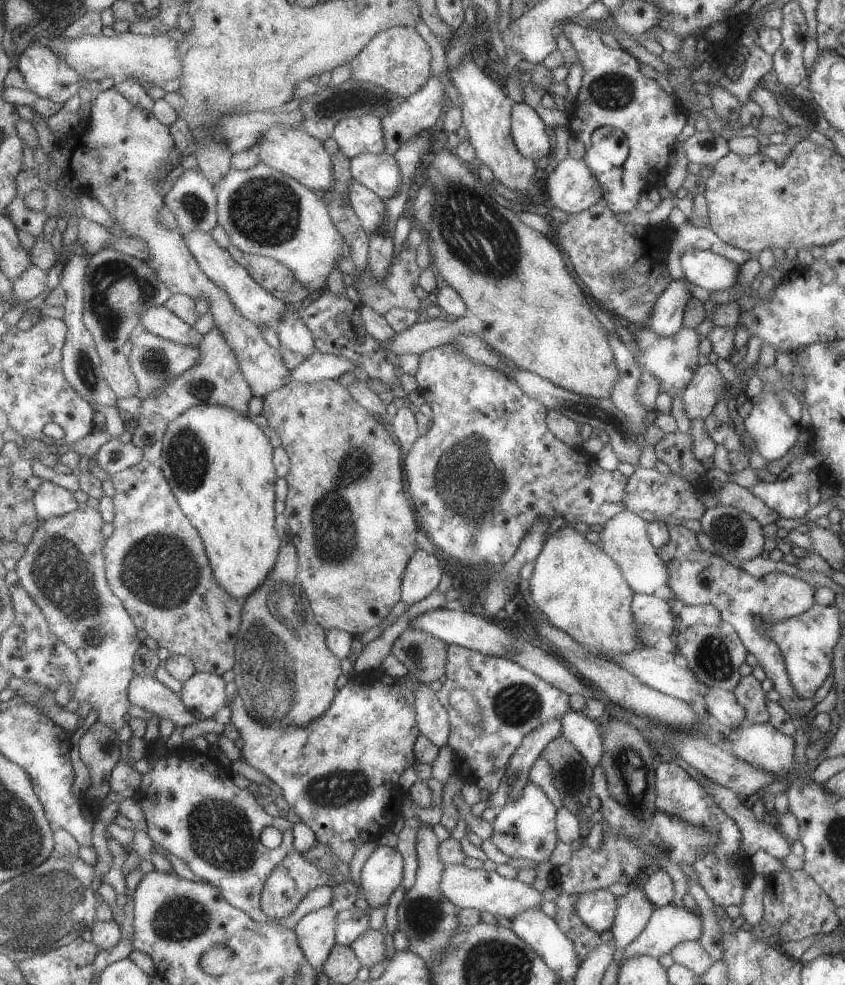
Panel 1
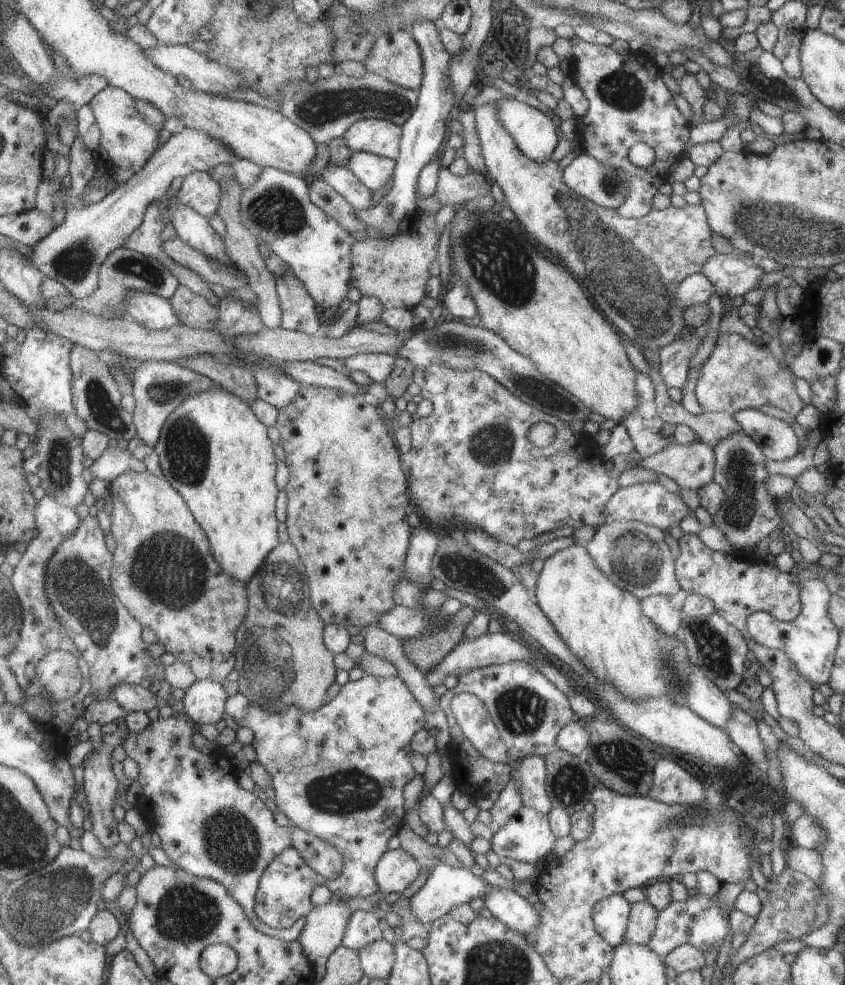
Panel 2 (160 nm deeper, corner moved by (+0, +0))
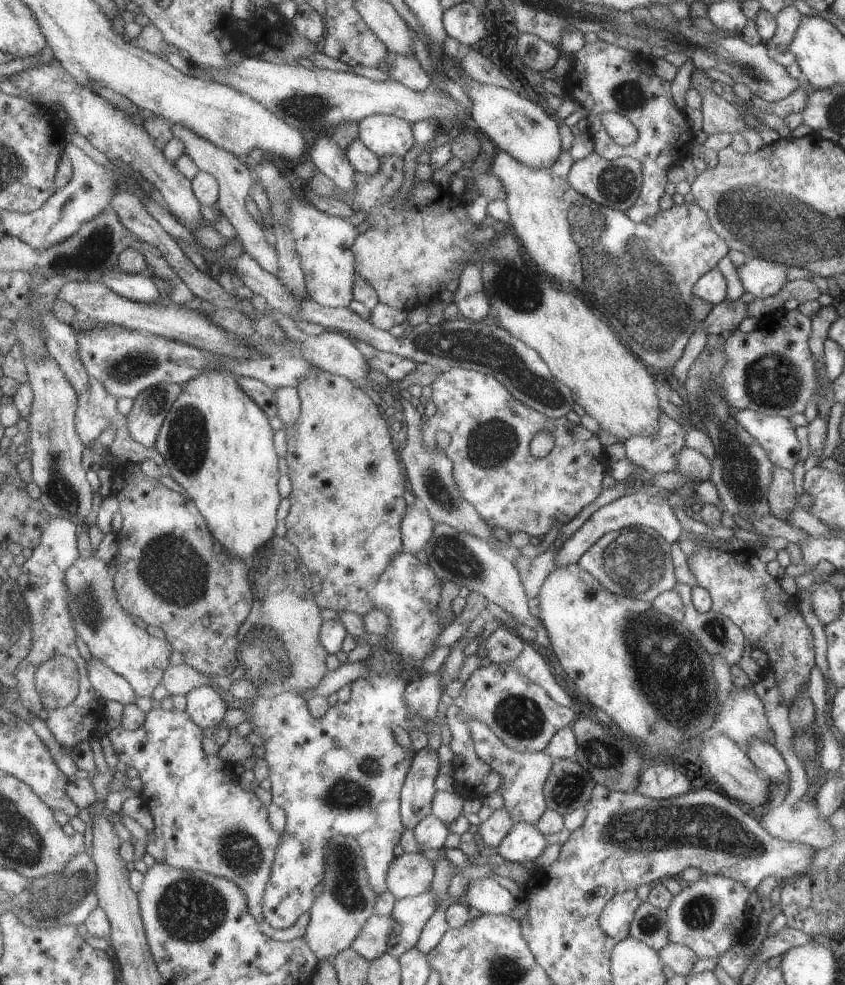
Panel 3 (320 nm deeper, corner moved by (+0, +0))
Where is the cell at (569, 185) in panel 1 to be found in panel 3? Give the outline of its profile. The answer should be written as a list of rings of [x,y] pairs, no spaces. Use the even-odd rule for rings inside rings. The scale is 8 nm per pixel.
[[[589,153],[582,159],[575,161],[569,175],[570,183],[576,188],[581,196],[597,204],[615,209],[616,211],[627,210],[640,196],[640,188],[643,184],[643,172],[640,162],[631,157],[617,157],[611,161],[605,160],[597,153]]]

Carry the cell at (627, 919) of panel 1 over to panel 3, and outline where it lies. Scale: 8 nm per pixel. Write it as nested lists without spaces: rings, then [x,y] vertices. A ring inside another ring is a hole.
[[[647,901],[636,908],[628,934],[635,940],[658,951],[668,942],[666,911],[651,906]]]

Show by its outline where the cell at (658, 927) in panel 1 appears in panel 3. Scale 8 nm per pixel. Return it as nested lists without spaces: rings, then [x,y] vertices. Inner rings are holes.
[[[701,873],[695,882],[683,883],[682,889],[675,896],[672,896],[671,902],[665,910],[669,942],[688,946],[698,959],[719,958],[729,946],[737,942],[739,933],[753,915],[747,906],[749,893],[743,884],[718,874]]]

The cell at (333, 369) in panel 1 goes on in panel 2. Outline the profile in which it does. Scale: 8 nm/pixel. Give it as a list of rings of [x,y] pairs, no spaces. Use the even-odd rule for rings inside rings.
[[[363,353],[346,358],[344,364],[348,372],[361,370],[373,381],[384,384],[395,370],[396,357],[385,353]]]

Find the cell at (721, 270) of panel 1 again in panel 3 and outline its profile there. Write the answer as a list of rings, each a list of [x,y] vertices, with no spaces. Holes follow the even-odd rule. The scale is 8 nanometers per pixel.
[[[750,257],[744,258],[743,264],[737,266],[736,273],[744,292],[749,292],[757,298],[767,298],[777,295],[782,286],[789,281],[787,267],[781,263]]]

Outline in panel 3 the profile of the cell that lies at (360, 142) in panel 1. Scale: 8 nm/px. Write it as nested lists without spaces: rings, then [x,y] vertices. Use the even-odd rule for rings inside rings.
[[[372,114],[360,122],[360,139],[380,157],[383,155],[404,156],[415,146],[413,123],[395,115]]]

